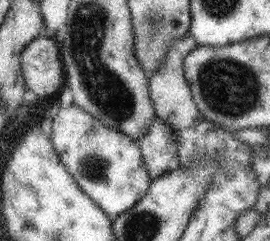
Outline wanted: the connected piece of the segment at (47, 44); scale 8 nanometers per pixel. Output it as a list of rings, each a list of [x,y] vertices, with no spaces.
[[[39,36],[26,44],[20,67],[26,88],[39,98],[60,94],[66,84],[60,49],[53,38]]]

